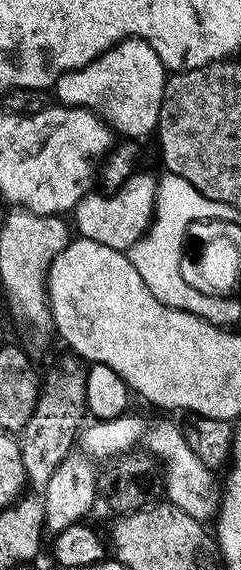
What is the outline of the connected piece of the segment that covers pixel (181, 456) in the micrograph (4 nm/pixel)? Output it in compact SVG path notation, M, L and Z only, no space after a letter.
M170 420L158 422L153 430L143 433L143 449L163 465L163 491L167 501L180 507L186 514L203 522L211 521L218 512L220 490L214 487L213 471L192 453L184 440L181 427Z

